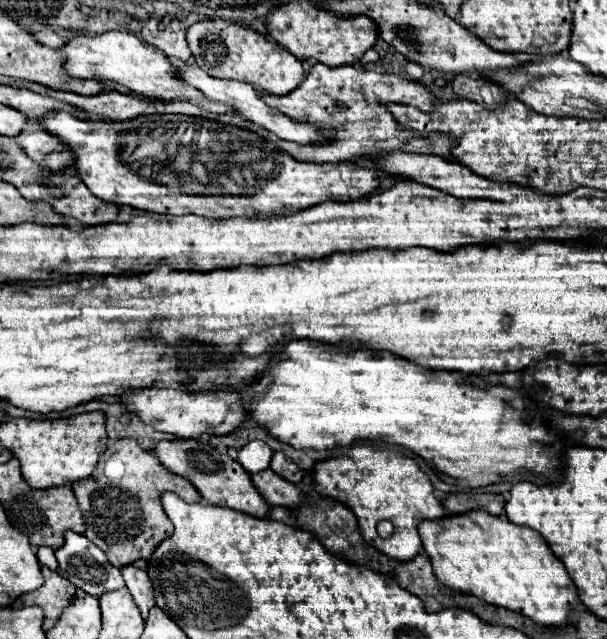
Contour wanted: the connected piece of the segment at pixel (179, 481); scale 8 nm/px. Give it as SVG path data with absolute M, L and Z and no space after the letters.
M118 439L110 443L94 473L88 479L76 481L72 489L84 515L86 537L106 553L114 567L124 567L138 559L150 559L154 547L172 535L170 519L160 503L162 493L174 491L186 503L202 501L190 481L168 471L154 453L144 451L134 439Z

